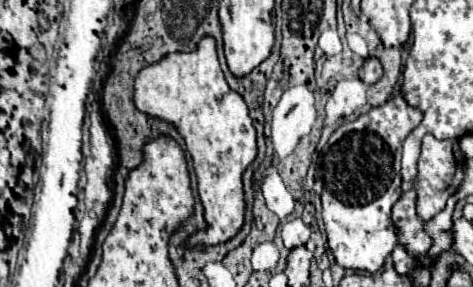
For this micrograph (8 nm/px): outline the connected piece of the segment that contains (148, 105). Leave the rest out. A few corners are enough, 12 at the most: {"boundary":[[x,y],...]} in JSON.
{"boundary":[[216,42],[136,76],[140,112],[172,124],[198,178],[218,246],[244,224],[254,162],[248,106],[220,70]]}

